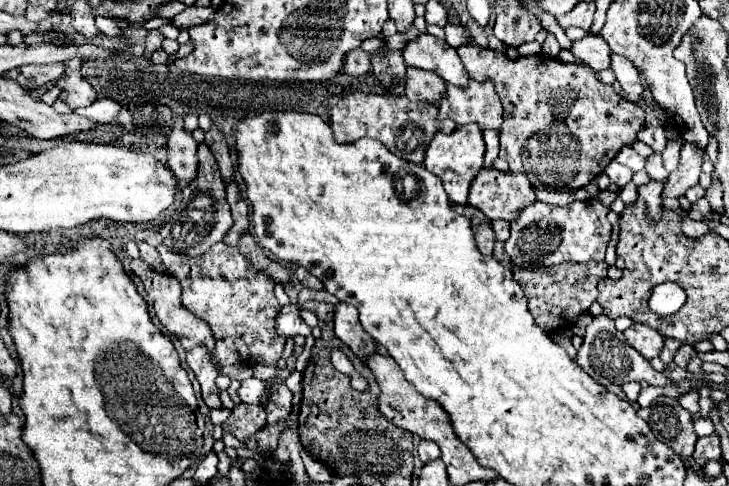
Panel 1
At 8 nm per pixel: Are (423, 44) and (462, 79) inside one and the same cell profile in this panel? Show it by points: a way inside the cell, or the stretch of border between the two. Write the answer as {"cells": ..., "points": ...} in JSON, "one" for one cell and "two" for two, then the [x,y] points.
{"cells":"one","points":[[442,61]]}

